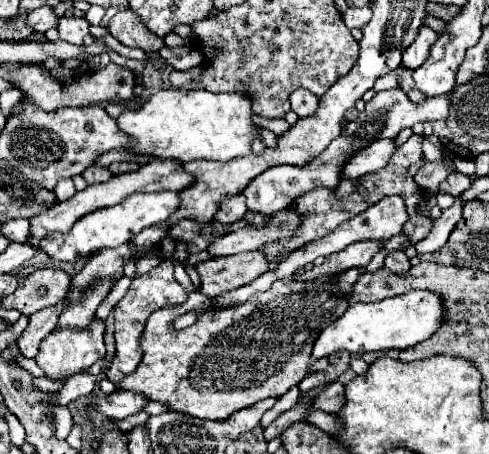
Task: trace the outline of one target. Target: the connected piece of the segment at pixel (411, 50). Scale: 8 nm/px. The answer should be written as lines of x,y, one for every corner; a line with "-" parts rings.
423,26
421,30
419,30
419,36
417,36
417,40
411,44
411,46
407,46
405,48
405,52
403,52
403,66
405,68
419,68
425,60
427,60
427,56
429,56
429,50
431,50
431,46
435,44
435,40
439,38
439,34
437,32
433,32
429,26

